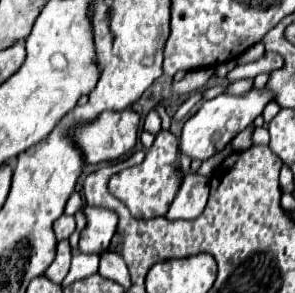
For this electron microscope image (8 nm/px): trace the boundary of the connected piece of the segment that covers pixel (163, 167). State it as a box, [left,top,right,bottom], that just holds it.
[109,130,181,218]

